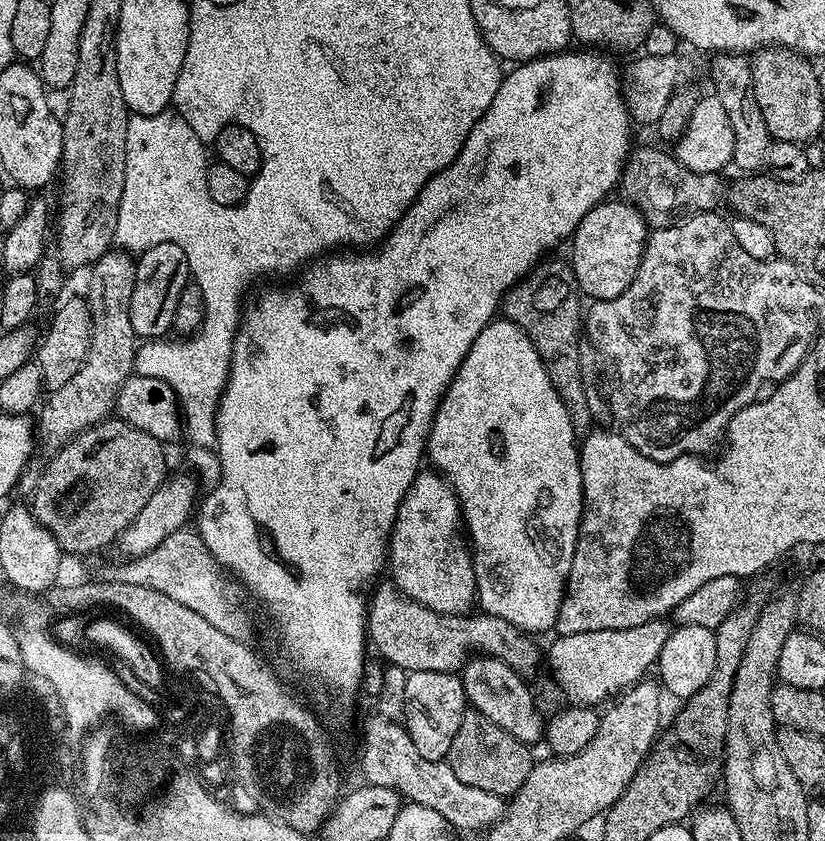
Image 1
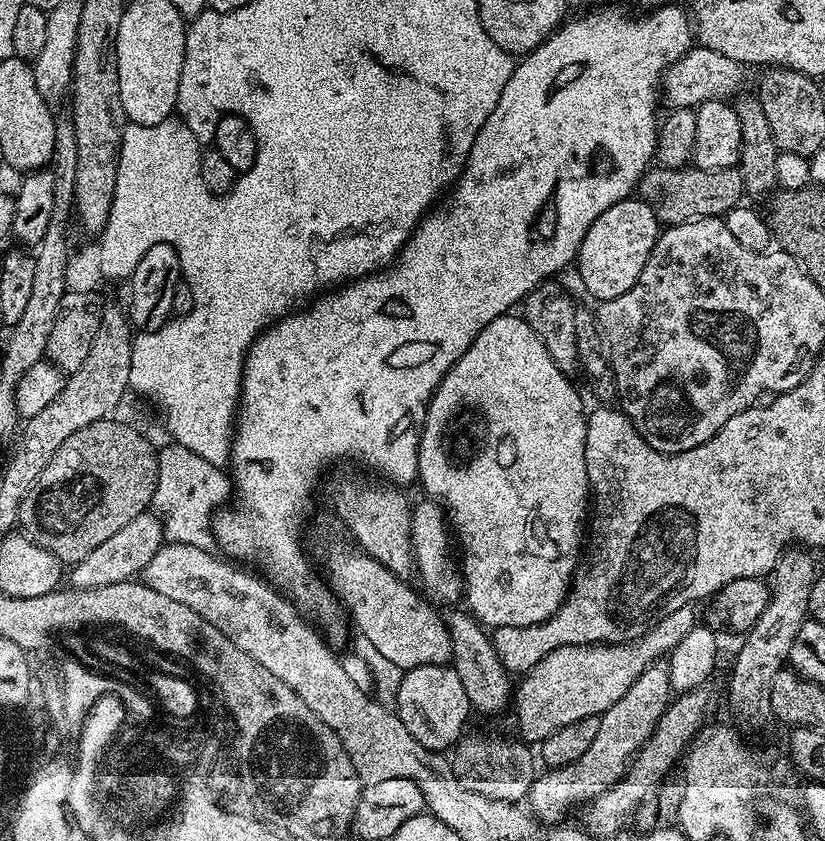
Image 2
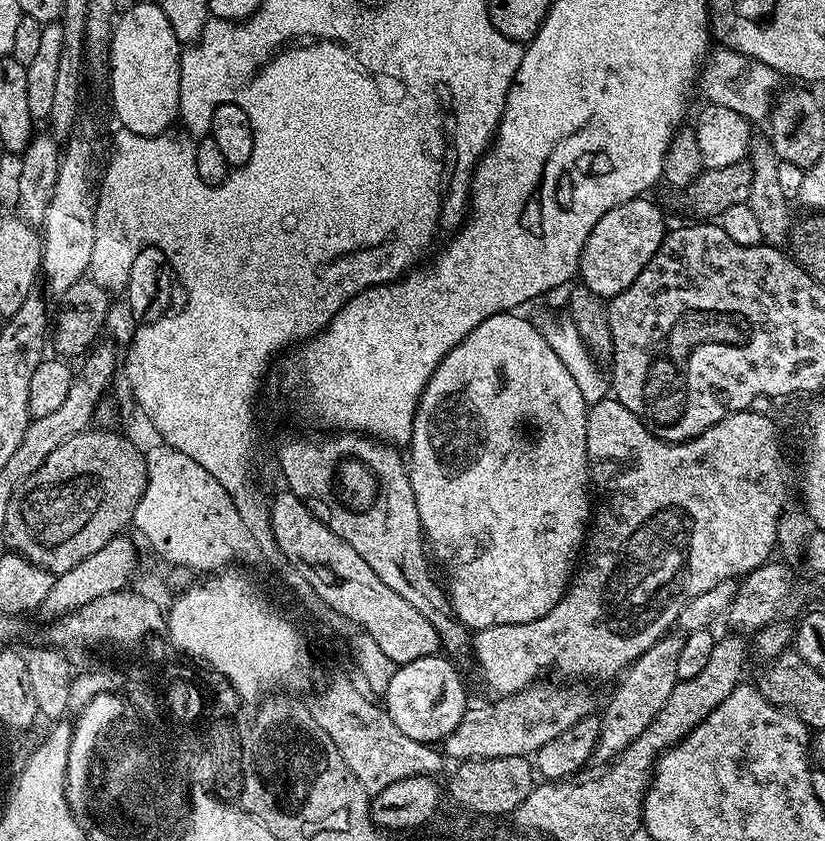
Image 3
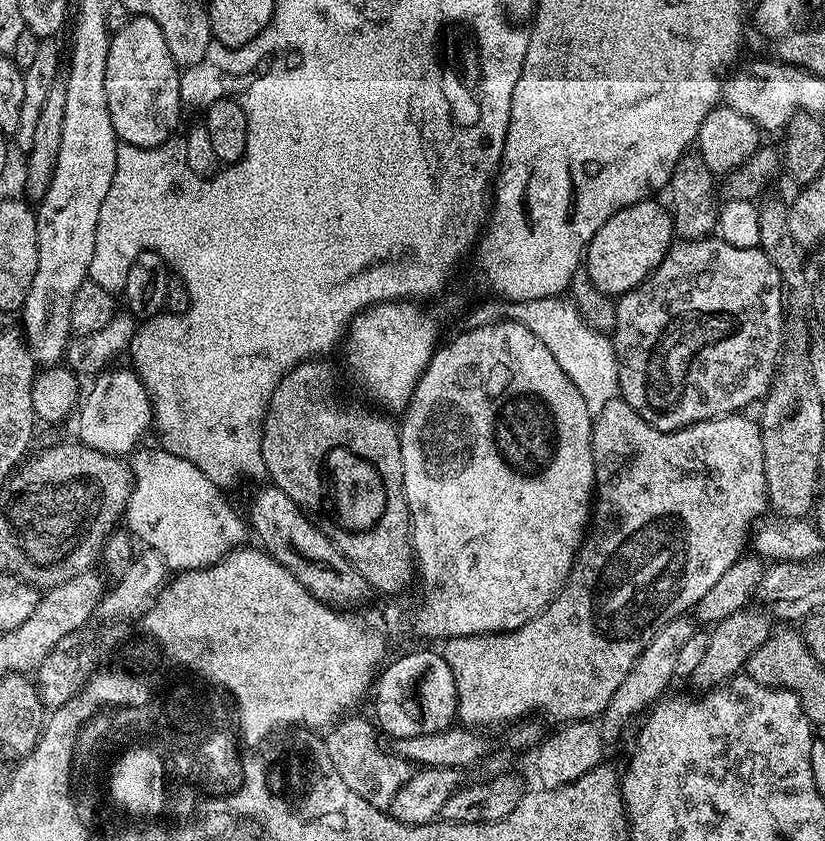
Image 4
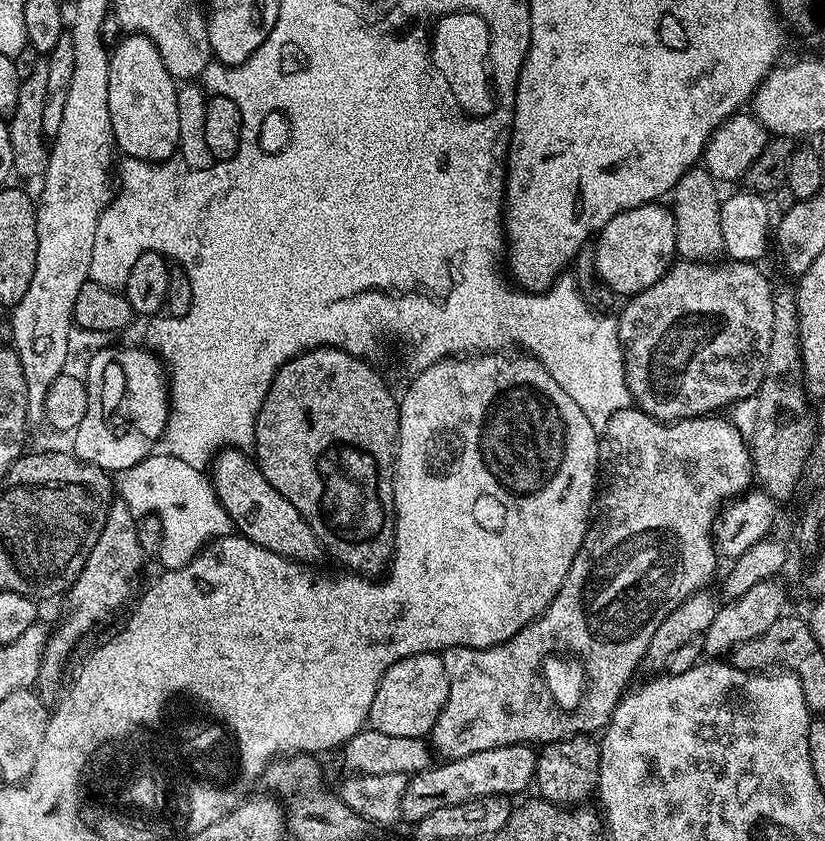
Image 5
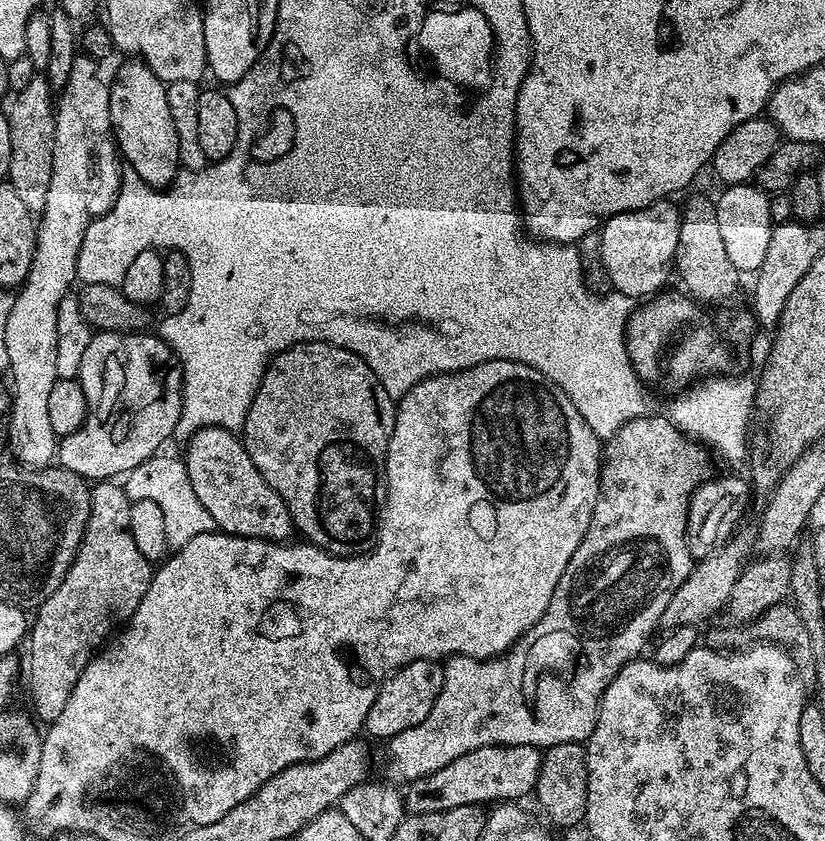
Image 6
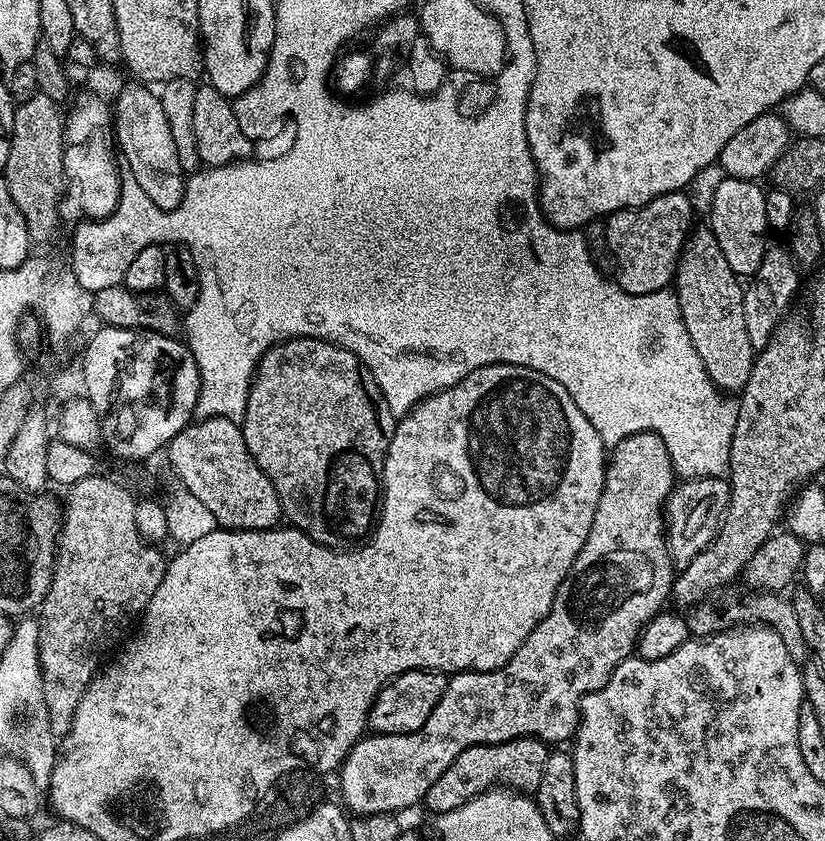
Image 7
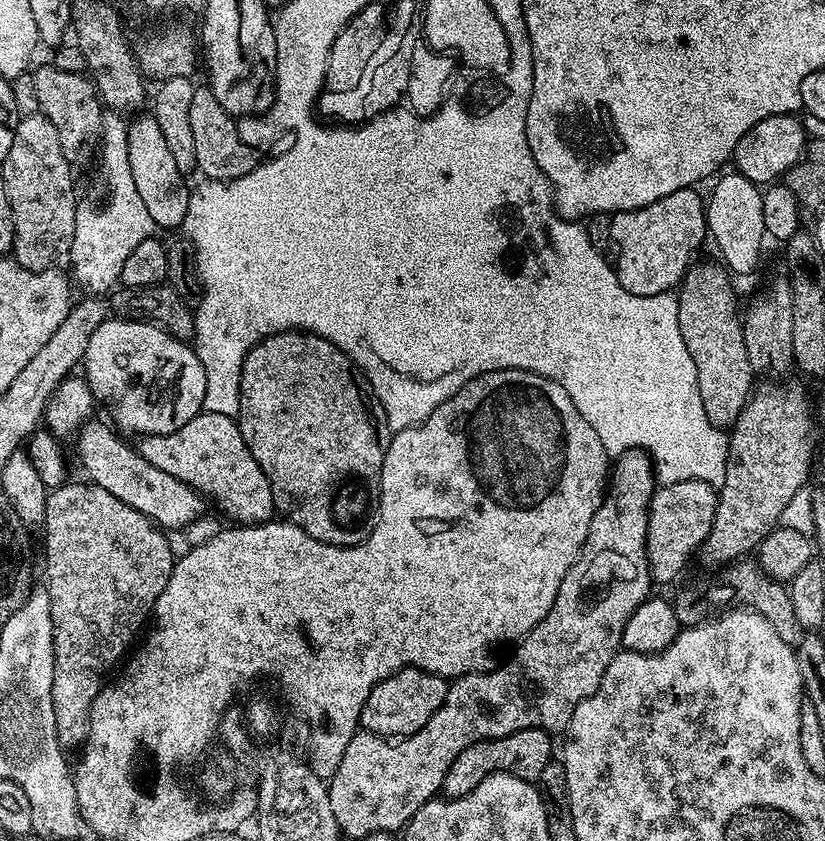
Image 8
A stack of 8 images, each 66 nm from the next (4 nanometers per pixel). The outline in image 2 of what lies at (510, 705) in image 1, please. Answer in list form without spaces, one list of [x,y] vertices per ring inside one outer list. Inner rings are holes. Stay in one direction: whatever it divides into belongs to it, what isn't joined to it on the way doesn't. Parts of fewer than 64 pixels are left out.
[[[449,607],[442,617],[450,634],[452,647],[450,666],[462,681],[462,690],[466,690],[469,705],[480,712],[500,712],[503,708],[505,711],[514,695],[514,680],[498,658],[489,633],[485,631],[480,621],[463,607]]]

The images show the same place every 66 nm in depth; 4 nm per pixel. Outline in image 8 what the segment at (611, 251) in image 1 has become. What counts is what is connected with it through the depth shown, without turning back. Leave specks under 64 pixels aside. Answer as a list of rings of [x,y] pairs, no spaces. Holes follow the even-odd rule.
[[[695,187],[683,188],[682,190],[674,190],[674,194],[666,194],[662,198],[658,198],[658,202],[650,202],[650,206],[642,206],[635,208],[629,212],[617,212],[611,217],[611,223],[608,225],[607,235],[612,236],[612,244],[616,247],[616,260],[614,259],[614,267],[616,270],[616,277],[618,282],[626,290],[630,290],[630,294],[638,294],[639,296],[653,296],[654,294],[662,294],[663,292],[672,292],[673,289],[679,285],[680,281],[684,279],[685,272],[688,271],[690,265],[693,263],[696,251],[700,248],[700,243],[706,240],[708,236],[708,217],[706,215],[706,200],[703,195],[699,196],[696,193]]]

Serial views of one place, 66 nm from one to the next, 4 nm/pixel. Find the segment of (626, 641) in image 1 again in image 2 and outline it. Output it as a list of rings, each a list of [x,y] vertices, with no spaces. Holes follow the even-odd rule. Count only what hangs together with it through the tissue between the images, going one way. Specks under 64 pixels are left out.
[[[692,604],[678,606],[678,610],[666,614],[666,618],[662,618],[649,632],[642,634],[637,640],[628,641],[627,644],[575,644],[550,650],[550,654],[540,659],[529,672],[523,673],[515,685],[510,701],[510,713],[512,712],[512,720],[516,723],[515,735],[521,741],[536,746],[541,740],[550,738],[554,730],[570,726],[570,722],[578,722],[591,716],[600,717],[603,712],[610,710],[610,706],[614,706],[614,702],[618,702],[618,698],[622,698],[622,694],[630,690],[630,686],[634,684],[638,674],[646,670],[646,666],[667,657],[674,650],[674,646],[678,646],[678,642],[682,642],[682,638],[686,638],[686,634],[690,634],[690,630],[697,627],[698,620],[694,609]]]

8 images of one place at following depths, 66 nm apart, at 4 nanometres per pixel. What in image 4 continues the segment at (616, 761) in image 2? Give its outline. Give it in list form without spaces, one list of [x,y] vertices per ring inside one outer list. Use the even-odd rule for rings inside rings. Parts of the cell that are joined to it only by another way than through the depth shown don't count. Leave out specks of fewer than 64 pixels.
[[[687,615],[675,616],[670,622],[666,622],[666,626],[662,626],[658,634],[654,634],[646,650],[642,650],[634,666],[630,666],[630,674],[626,674],[626,678],[622,678],[622,686],[614,690],[614,698],[610,698],[602,717],[603,723],[608,723],[609,737],[618,735],[620,728],[626,727],[636,715],[639,717],[669,691],[668,683],[676,676],[678,654],[682,651],[682,646],[686,646],[686,642],[690,642],[690,638],[698,630],[697,625],[688,619]]]

